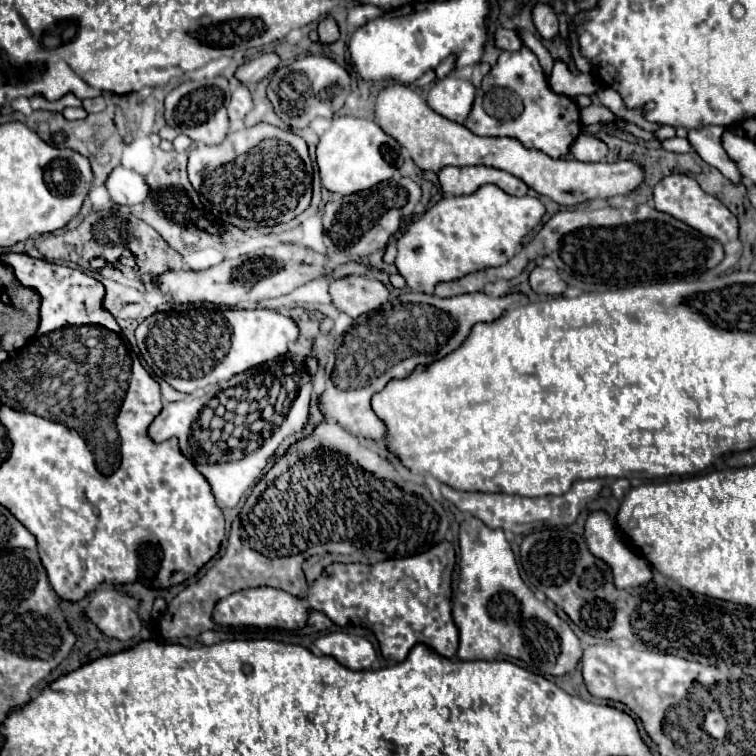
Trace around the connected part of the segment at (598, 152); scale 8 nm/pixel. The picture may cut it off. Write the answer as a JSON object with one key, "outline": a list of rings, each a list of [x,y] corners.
{"outline":[[[581,132],[581,136],[571,146],[571,154],[579,162],[601,162],[607,156],[607,144],[595,134]]]}

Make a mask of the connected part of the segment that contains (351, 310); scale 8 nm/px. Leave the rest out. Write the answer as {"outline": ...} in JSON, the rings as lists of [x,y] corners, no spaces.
{"outline":[[[357,274],[333,280],[329,294],[335,308],[349,314],[351,318],[359,318],[361,314],[379,308],[389,296],[387,288],[379,280]]]}

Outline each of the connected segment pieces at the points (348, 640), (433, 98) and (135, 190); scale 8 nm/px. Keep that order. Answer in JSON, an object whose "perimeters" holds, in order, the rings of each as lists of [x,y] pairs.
{"perimeters":[[[[343,630],[322,634],[315,640],[315,646],[325,656],[333,656],[339,664],[351,670],[367,670],[375,662],[373,644],[362,636]]],[[[447,76],[435,82],[435,86],[429,90],[427,104],[437,114],[453,122],[465,124],[473,106],[473,98],[475,98],[475,88],[471,82],[465,82],[457,76]]],[[[117,166],[109,172],[109,176],[105,180],[105,188],[109,192],[111,202],[127,204],[127,206],[143,202],[149,192],[141,174],[121,168],[121,166]]]]}

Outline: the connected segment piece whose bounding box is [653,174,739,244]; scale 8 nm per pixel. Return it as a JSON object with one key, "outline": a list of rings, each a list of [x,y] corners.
{"outline":[[[671,174],[671,176],[663,178],[653,190],[653,200],[655,200],[655,208],[659,208],[659,212],[667,212],[667,214],[675,216],[677,220],[699,230],[707,238],[713,238],[721,244],[727,244],[729,240],[739,238],[739,222],[729,212],[729,208],[723,206],[715,196],[705,194],[699,188],[699,184],[685,174]]]}

